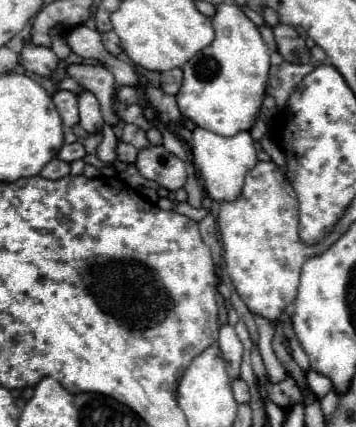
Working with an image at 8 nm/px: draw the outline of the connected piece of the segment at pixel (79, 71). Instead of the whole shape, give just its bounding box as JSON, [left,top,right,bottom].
[67,64,117,124]

